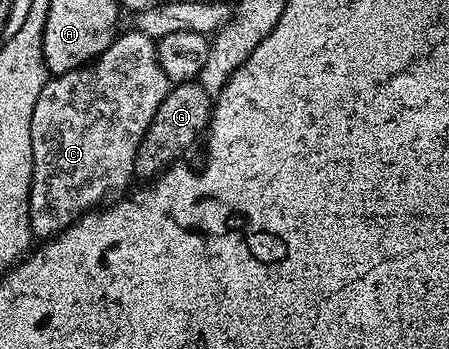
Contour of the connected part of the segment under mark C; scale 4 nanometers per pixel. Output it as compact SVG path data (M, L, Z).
M123 33L113 39L95 61L49 79L42 87L42 95L38 95L38 103L34 103L34 115L30 119L32 182L28 196L33 238L55 237L82 214L91 213L109 199L123 194L120 192L129 188L128 180L133 180L134 159L142 135L146 135L146 127L150 127L150 119L154 119L154 111L158 111L158 103L166 99L170 82L158 63L156 41L144 33Z

